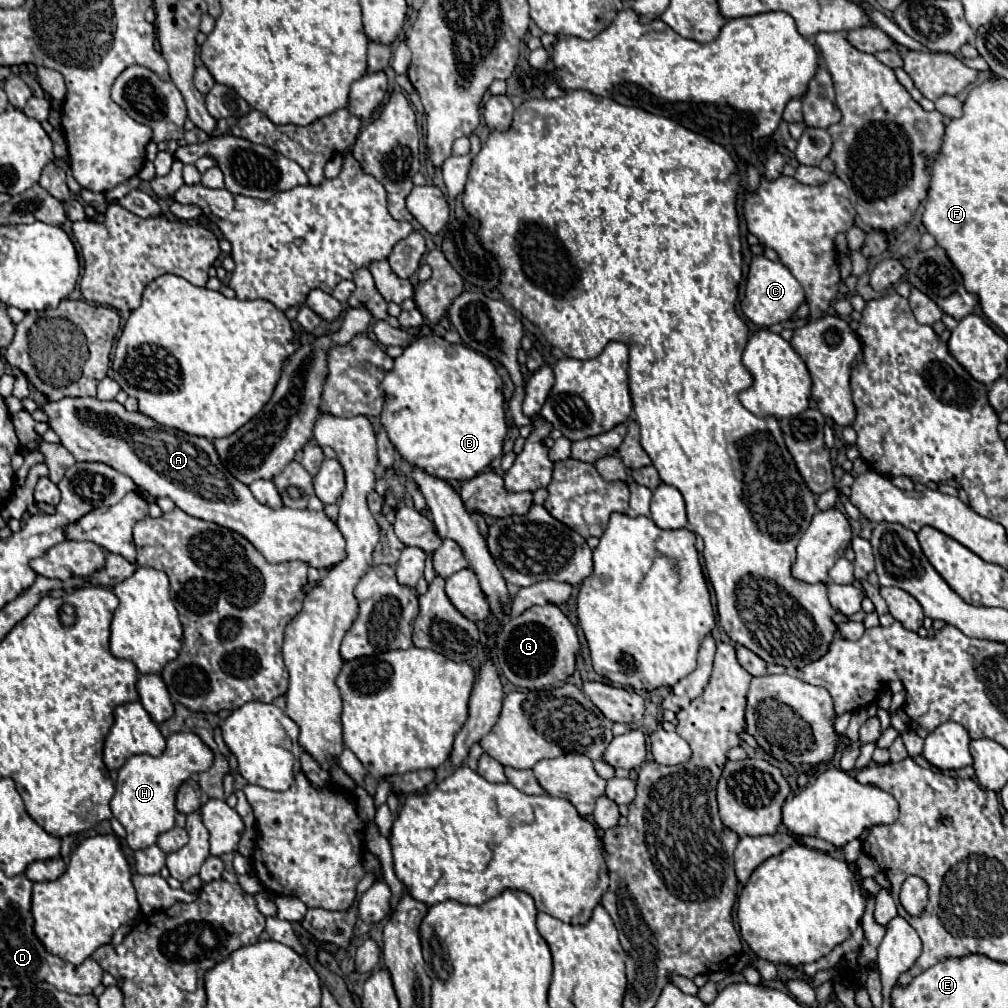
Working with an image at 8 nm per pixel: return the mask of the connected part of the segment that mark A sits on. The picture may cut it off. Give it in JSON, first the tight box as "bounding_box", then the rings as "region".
{"bounding_box":[42,397,344,569],"region":[[[64,397],[60,401],[46,401],[42,411],[48,415],[48,425],[60,437],[62,445],[74,455],[76,461],[84,463],[106,463],[120,471],[122,475],[130,477],[138,489],[148,491],[152,497],[170,497],[176,507],[186,511],[192,517],[202,521],[212,521],[220,527],[232,529],[246,537],[270,563],[284,563],[300,559],[316,569],[328,569],[330,565],[340,563],[344,559],[344,537],[340,535],[336,523],[324,515],[324,511],[308,511],[308,509],[270,509],[254,499],[250,489],[224,471],[212,441],[196,435],[182,433],[178,429],[170,429],[158,425],[156,421],[148,419],[140,413],[128,413],[118,401],[98,401],[96,397]]]}

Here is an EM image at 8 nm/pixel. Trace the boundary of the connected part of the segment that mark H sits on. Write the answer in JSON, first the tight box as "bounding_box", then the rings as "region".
{"bounding_box":[110,733,212,851],"region":[[[174,733],[166,739],[162,755],[132,755],[118,771],[116,793],[110,801],[112,815],[128,833],[128,847],[132,851],[156,845],[158,835],[174,827],[176,791],[194,773],[206,771],[212,765],[212,751],[192,733]]]}

